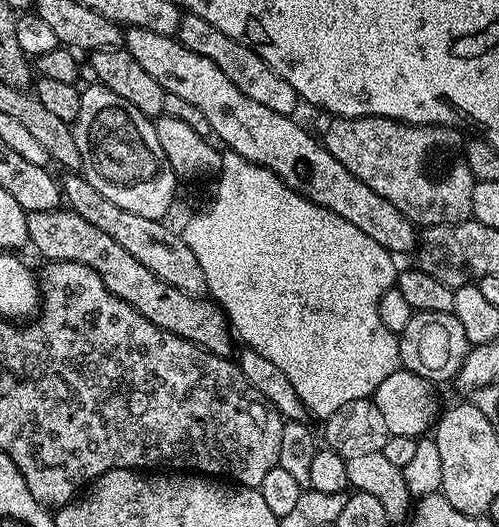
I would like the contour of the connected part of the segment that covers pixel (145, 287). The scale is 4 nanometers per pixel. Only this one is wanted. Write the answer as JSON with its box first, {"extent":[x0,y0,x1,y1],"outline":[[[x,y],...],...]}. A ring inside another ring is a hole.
{"extent":[27,206,233,357],"outline":[[[60,206],[48,212],[27,213],[27,239],[30,247],[35,247],[44,261],[81,262],[89,266],[105,282],[105,286],[117,298],[129,302],[137,314],[149,318],[158,328],[180,336],[182,340],[193,342],[218,356],[230,357],[233,329],[223,309],[210,298],[190,296],[157,278],[149,266],[141,266],[129,250],[125,250],[105,230],[97,230],[90,222],[85,222],[81,214]]]}

